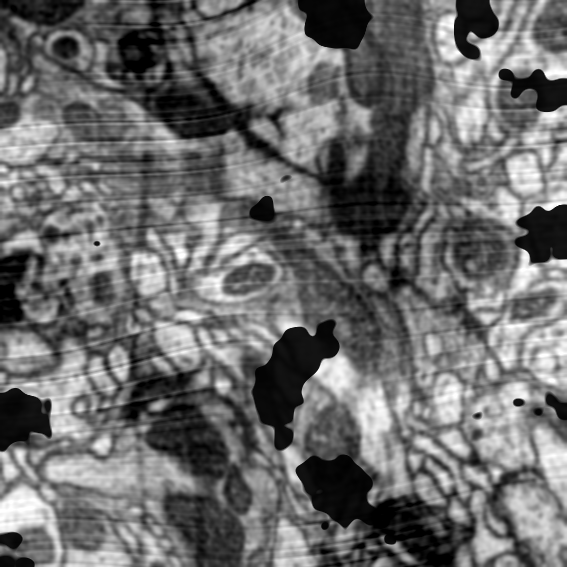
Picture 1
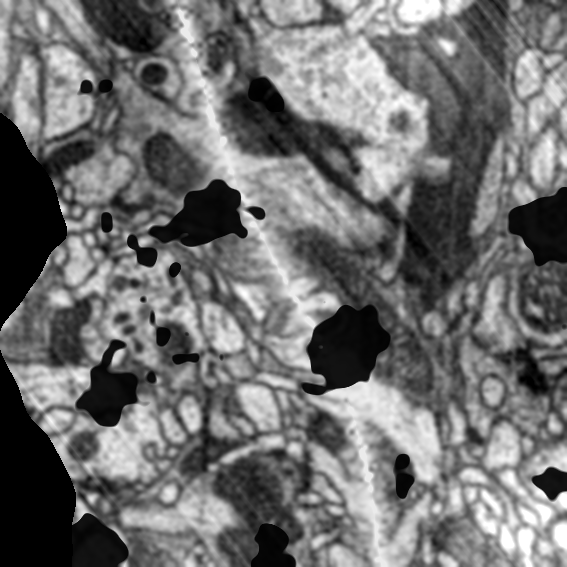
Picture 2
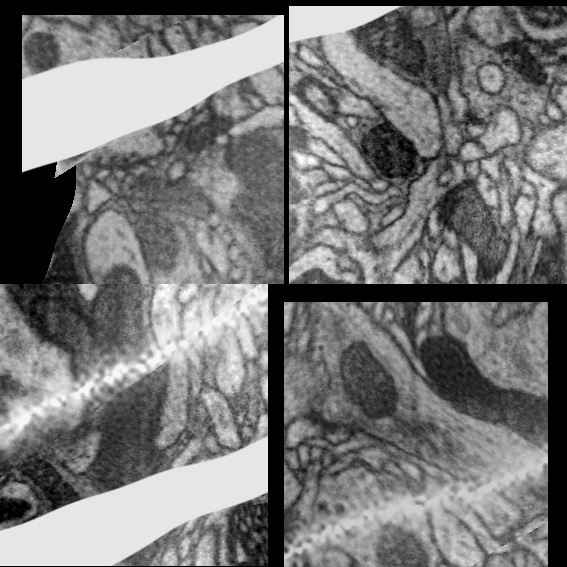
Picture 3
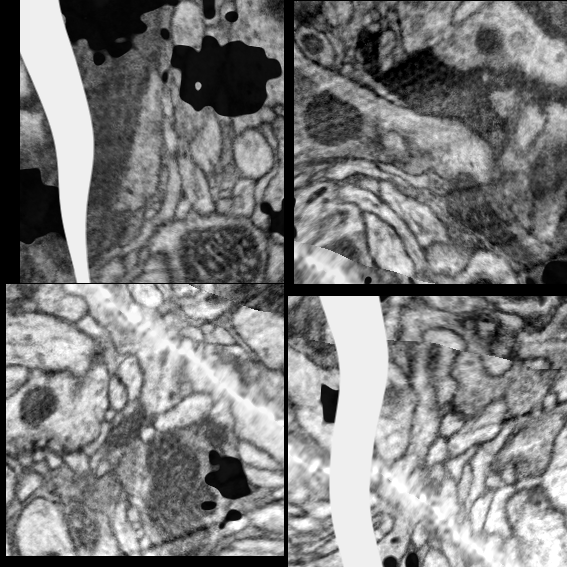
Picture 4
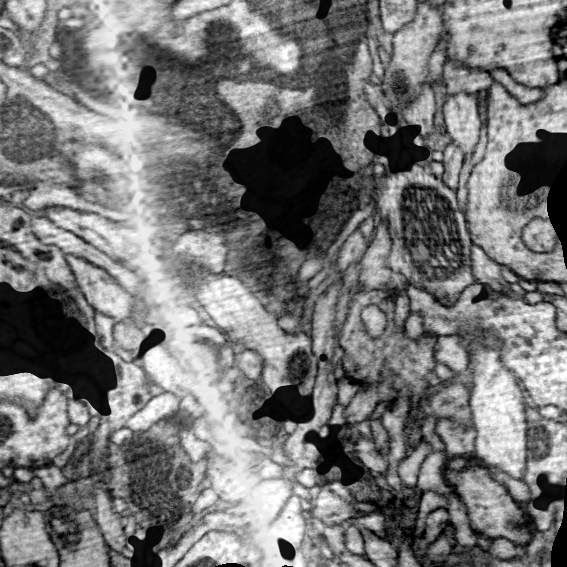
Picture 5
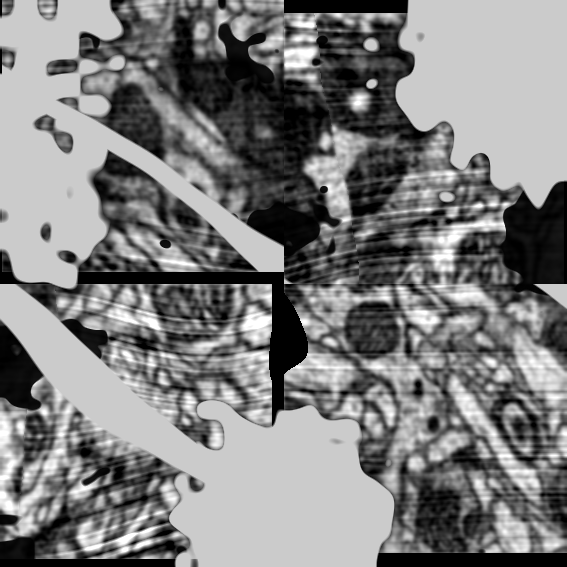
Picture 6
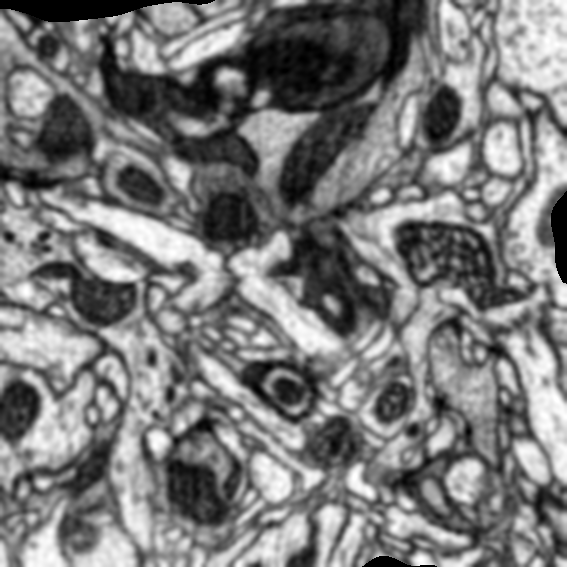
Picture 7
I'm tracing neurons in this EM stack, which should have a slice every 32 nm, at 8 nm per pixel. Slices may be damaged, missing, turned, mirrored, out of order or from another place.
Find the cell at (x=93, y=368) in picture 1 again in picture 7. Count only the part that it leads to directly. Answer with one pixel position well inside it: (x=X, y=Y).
(x=109, y=408)

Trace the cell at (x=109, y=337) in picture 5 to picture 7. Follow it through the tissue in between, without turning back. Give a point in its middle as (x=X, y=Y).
(x=157, y=296)

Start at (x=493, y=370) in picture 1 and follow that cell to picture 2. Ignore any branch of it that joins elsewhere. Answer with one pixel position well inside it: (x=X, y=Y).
(x=555, y=426)

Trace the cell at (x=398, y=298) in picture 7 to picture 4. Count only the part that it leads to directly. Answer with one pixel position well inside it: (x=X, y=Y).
(x=109, y=277)

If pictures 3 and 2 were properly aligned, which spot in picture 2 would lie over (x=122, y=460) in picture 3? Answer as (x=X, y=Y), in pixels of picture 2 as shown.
(x=429, y=258)

